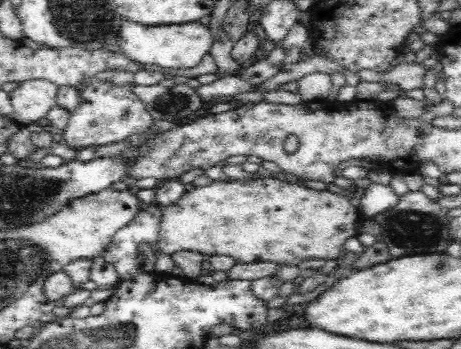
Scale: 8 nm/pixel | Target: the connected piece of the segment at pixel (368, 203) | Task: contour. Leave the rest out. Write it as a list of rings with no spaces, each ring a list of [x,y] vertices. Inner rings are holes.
[[[371,183],[359,195],[361,206],[358,211],[363,220],[371,221],[373,216],[379,216],[387,212],[389,208],[395,208],[399,205],[400,197],[393,191],[389,185],[381,183]]]

